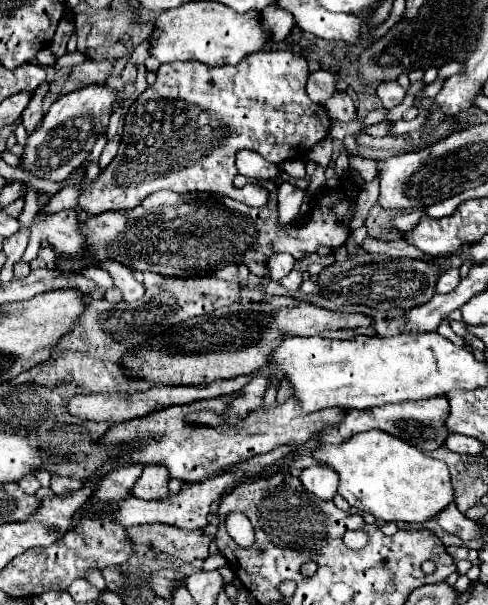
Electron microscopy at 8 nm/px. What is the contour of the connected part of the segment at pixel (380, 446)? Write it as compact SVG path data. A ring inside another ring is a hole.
M381 430L375 432L359 432L341 444L319 444L313 450L313 458L339 474L339 494L357 510L369 512L375 518L387 522L413 522L423 524L427 518L433 518L443 510L449 502L453 502L453 488L449 478L449 468L445 462L425 456L415 446L387 434Z

